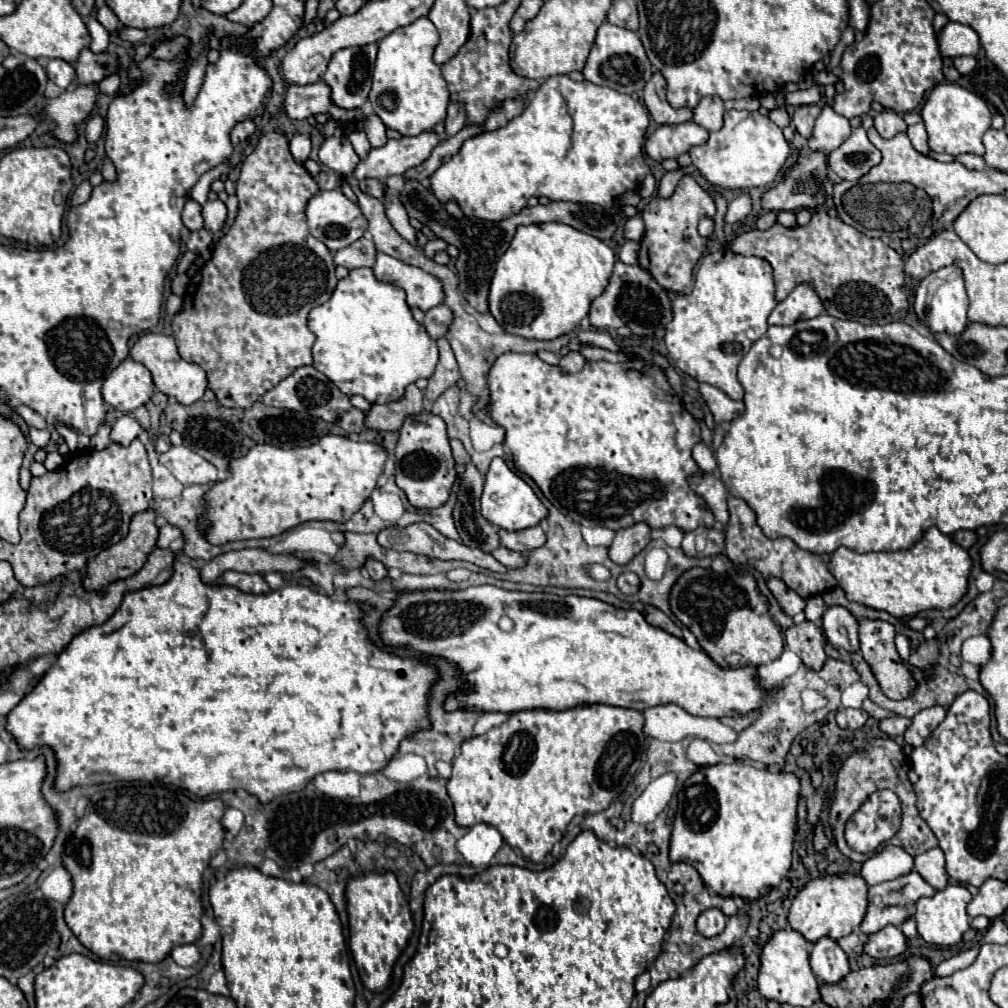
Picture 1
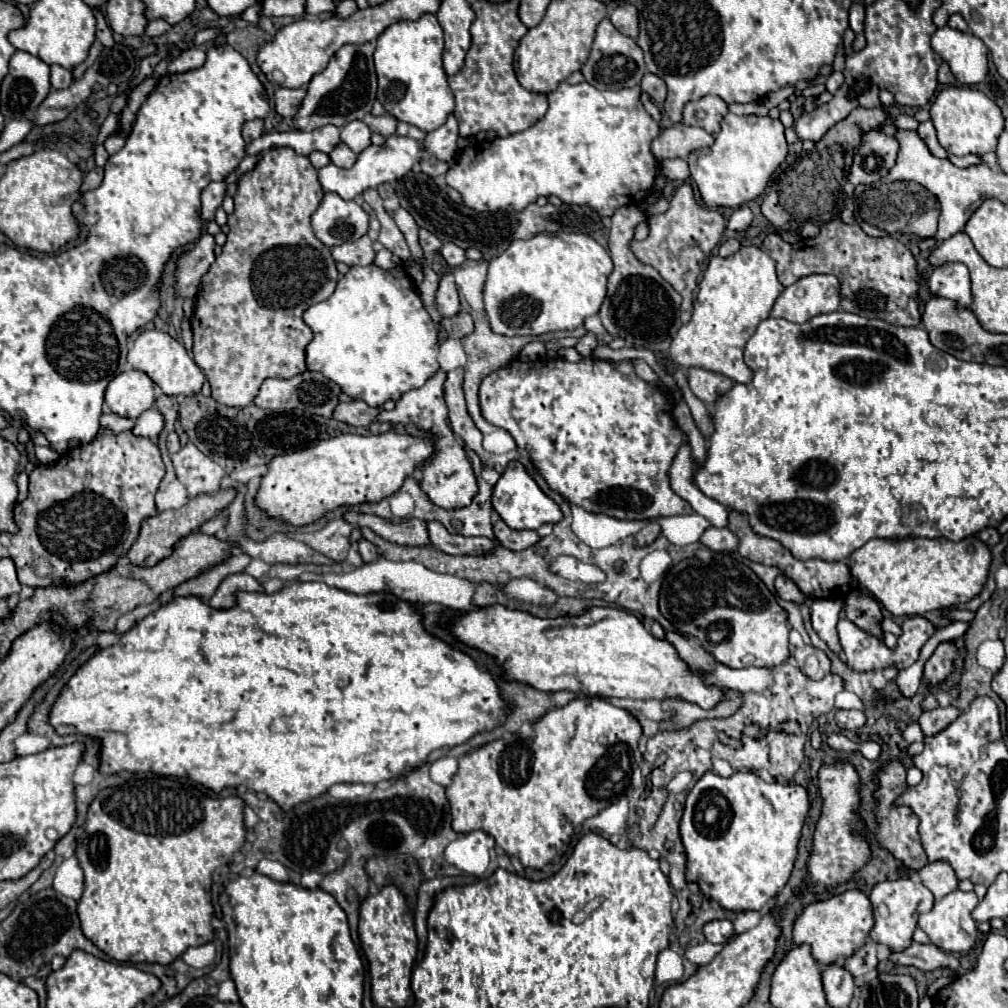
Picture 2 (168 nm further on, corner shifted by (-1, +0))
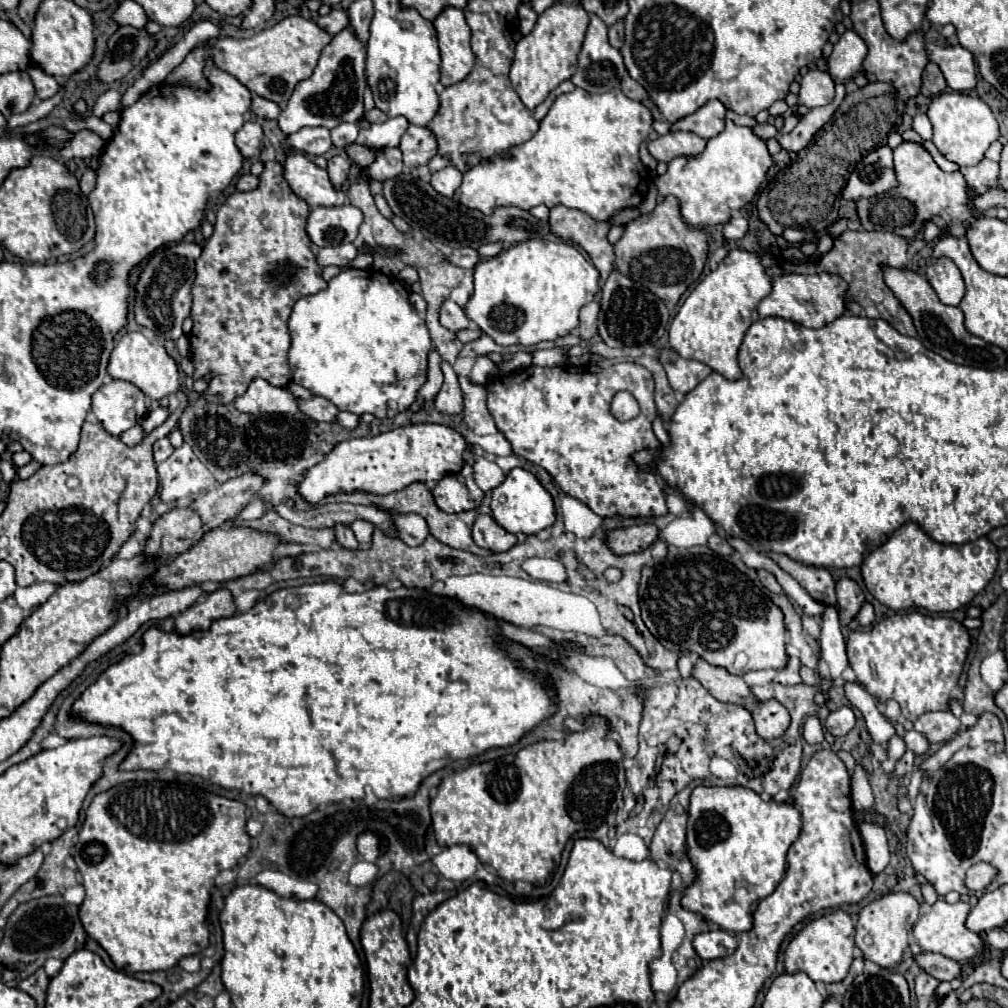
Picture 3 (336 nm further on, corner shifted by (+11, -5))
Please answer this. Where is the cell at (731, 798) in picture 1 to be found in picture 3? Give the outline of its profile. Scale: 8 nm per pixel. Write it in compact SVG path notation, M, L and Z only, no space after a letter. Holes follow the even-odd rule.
M696 786L690 794L690 808L688 808L688 828L686 828L686 854L690 854L690 862L694 862L694 870L696 870L696 880L684 890L682 894L682 900L680 904L686 908L686 910L692 910L692 912L698 912L702 914L704 918L710 918L712 922L716 922L722 930L728 930L728 932L734 932L734 934L740 934L740 932L746 932L752 928L752 914L754 910L758 908L758 902L762 898L766 898L768 894L774 892L774 888L778 886L778 882L782 880L784 872L786 872L786 852L790 848L790 844L798 838L800 834L800 814L798 810L794 808L792 802L774 802L774 800L762 800L754 790L750 788L744 788L744 786Z

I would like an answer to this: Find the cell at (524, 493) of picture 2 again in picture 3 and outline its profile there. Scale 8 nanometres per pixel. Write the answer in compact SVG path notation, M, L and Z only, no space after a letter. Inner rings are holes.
M514 468L512 472L506 474L504 482L496 486L490 492L490 508L492 508L492 518L512 534L538 534L544 528L550 528L554 524L554 502L552 496L542 488L542 484L536 480L534 474Z

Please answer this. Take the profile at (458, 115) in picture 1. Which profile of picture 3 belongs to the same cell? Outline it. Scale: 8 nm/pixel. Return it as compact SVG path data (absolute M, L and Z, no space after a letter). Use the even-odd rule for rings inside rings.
M410 124L400 140L400 150L404 154L404 164L416 168L428 164L430 158L438 154L438 140L430 128Z

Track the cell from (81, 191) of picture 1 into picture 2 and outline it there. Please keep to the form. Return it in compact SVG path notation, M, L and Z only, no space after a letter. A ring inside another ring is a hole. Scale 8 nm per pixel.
M100 167L92 169L92 171L84 177L84 183L82 183L82 193L84 193L84 191L90 191L90 189L96 189L96 187L102 183L102 179L104 179L104 171L102 171Z

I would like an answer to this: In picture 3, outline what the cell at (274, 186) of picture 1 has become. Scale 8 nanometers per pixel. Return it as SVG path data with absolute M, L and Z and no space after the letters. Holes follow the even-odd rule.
M264 162L264 170L258 176L260 184L258 188L250 190L250 192L234 192L226 198L226 202L218 208L216 212L216 224L214 224L214 234L210 236L210 240L206 240L204 248L202 248L202 256L196 260L196 280L192 284L192 332L188 334L190 340L190 360L194 364L194 378L202 378L202 376L210 376L208 388L204 392L204 398L208 402L214 404L232 404L238 396L242 396L248 388L248 384L254 378L262 378L272 386L288 386L292 380L292 370L288 364L288 348L290 348L290 330L288 330L288 316L292 312L292 306L298 298L302 296L310 296L316 294L320 290L326 288L326 280L322 278L322 268L318 266L318 262L314 260L314 254L310 250L310 238L304 230L306 226L306 218L310 214L308 204L294 194L294 190L290 190L290 184L286 182L284 174L282 174L282 164L280 162Z

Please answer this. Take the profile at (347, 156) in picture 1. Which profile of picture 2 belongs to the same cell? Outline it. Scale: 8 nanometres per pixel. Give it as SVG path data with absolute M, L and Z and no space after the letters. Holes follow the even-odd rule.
M340 143L340 145L330 153L332 163L338 165L338 167L352 167L352 165L356 163L356 157L358 157L358 155L356 155L348 145L344 145L344 143Z

